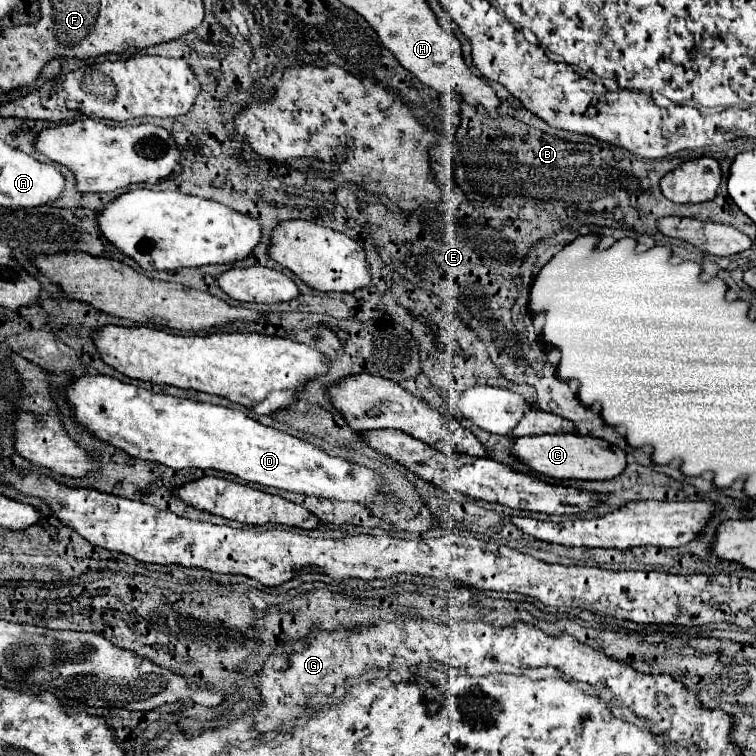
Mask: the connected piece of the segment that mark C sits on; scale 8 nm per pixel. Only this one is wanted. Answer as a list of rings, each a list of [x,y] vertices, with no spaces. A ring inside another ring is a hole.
[[[575,433],[559,435],[535,435],[535,437],[517,437],[513,439],[513,457],[527,465],[529,469],[553,477],[553,479],[613,479],[625,465],[627,455],[623,449],[599,439],[599,437],[581,437]]]

